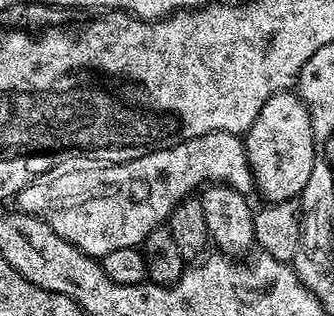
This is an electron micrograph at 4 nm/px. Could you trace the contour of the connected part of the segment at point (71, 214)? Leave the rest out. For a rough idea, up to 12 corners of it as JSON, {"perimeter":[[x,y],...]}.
{"perimeter":[[239,135],[43,177],[16,195],[90,258],[141,247],[211,183],[255,189]]}

